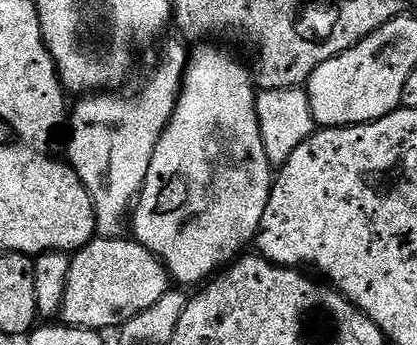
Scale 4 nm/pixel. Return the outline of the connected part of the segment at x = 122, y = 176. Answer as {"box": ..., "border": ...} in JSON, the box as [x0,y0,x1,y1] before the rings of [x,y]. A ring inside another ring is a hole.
{"box":[68,44,188,239],"border":[[[177,44],[163,51],[162,62],[147,75],[142,90],[135,97],[121,97],[118,91],[86,95],[69,114],[68,161],[92,199],[99,238],[118,239],[125,234],[122,233],[125,229],[127,232],[128,210],[146,182],[154,148],[172,119],[182,90],[182,78],[186,75],[188,49],[185,44]]]}

